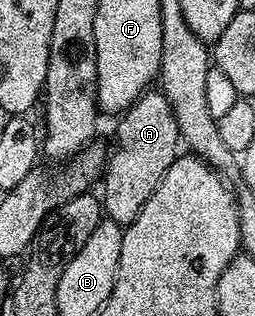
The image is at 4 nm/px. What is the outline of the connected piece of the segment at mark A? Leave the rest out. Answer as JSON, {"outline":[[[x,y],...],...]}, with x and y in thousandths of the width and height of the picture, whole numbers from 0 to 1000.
{"outline":[[[624,285],[553,297],[459,380],[471,383],[455,392],[455,443],[471,459],[443,494],[435,484],[420,497],[400,547],[400,671],[420,693],[498,715],[541,690],[588,614],[620,601],[620,576],[635,576],[651,538],[690,509],[714,446],[667,323]]]}

